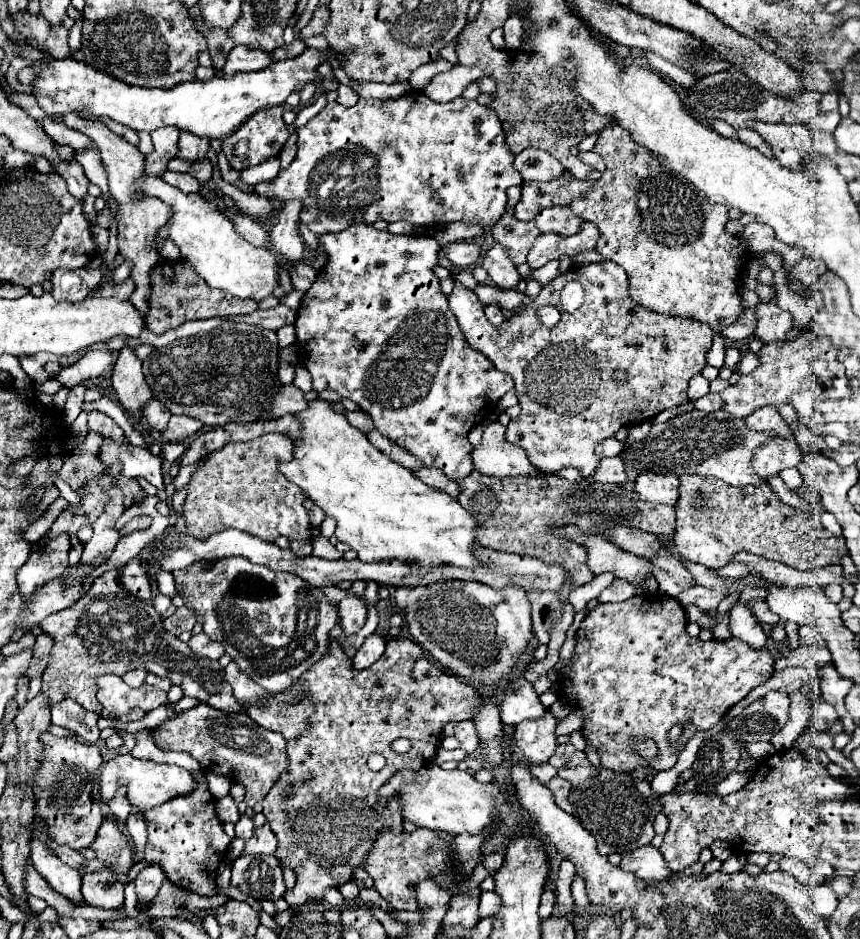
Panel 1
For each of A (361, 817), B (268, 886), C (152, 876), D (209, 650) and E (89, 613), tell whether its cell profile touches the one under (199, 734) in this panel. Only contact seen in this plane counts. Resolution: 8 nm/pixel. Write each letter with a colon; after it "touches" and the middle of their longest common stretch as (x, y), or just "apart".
A: touches (280, 773)
B: apart
C: apart
D: apart
E: touches (220, 709)

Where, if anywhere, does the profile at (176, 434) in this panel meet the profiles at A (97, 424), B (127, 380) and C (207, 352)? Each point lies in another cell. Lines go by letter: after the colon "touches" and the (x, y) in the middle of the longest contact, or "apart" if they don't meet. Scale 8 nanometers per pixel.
A: apart
B: apart
C: touches (189, 416)

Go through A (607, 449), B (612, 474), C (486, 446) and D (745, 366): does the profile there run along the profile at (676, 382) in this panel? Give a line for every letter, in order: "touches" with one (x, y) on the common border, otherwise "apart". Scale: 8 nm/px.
A: touches (598, 444)
B: touches (596, 468)
C: touches (522, 450)
D: apart

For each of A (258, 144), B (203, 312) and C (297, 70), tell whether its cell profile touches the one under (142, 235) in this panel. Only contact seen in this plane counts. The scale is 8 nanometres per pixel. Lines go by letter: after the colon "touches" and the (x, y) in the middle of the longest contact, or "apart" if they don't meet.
A: apart
B: touches (149, 285)
C: touches (67, 113)

